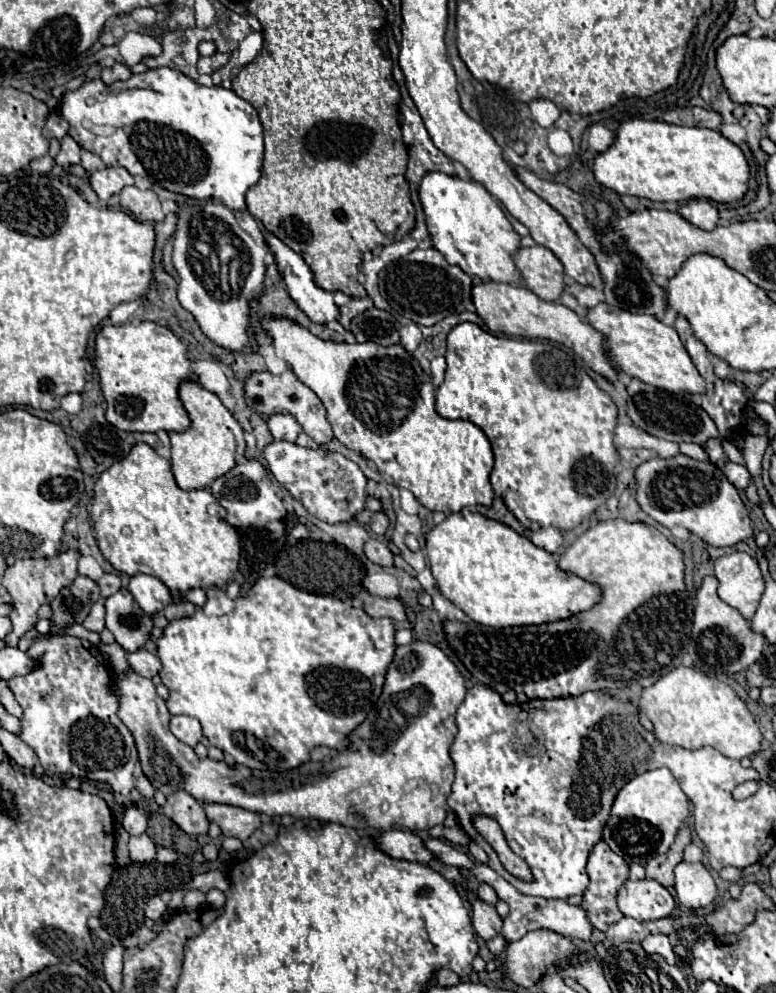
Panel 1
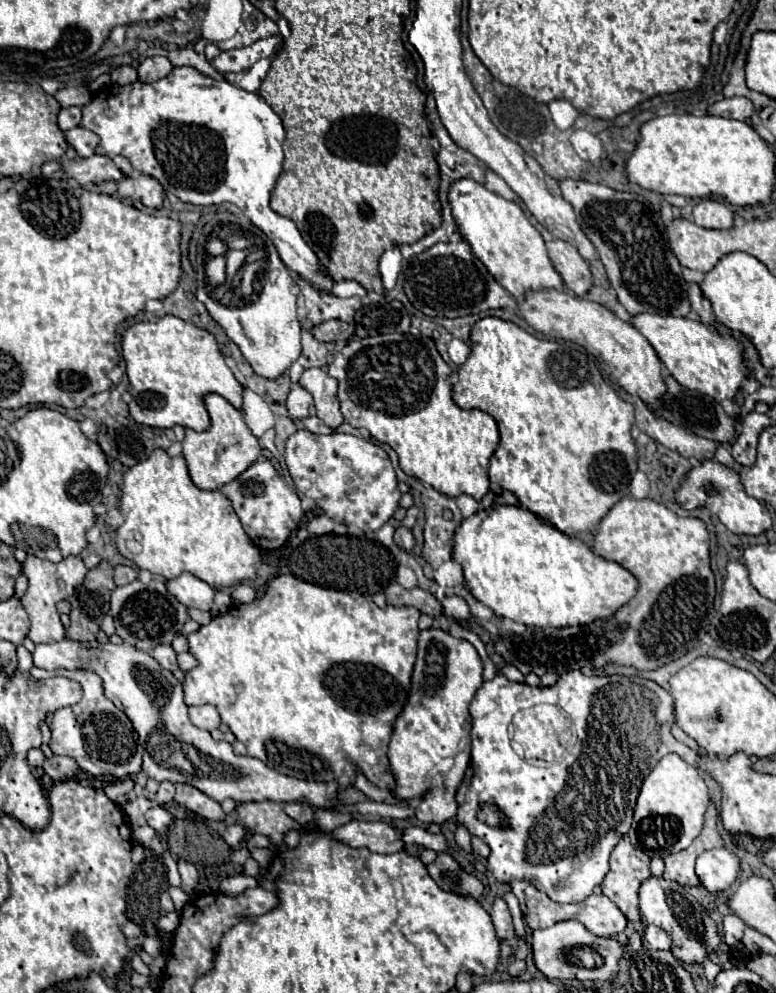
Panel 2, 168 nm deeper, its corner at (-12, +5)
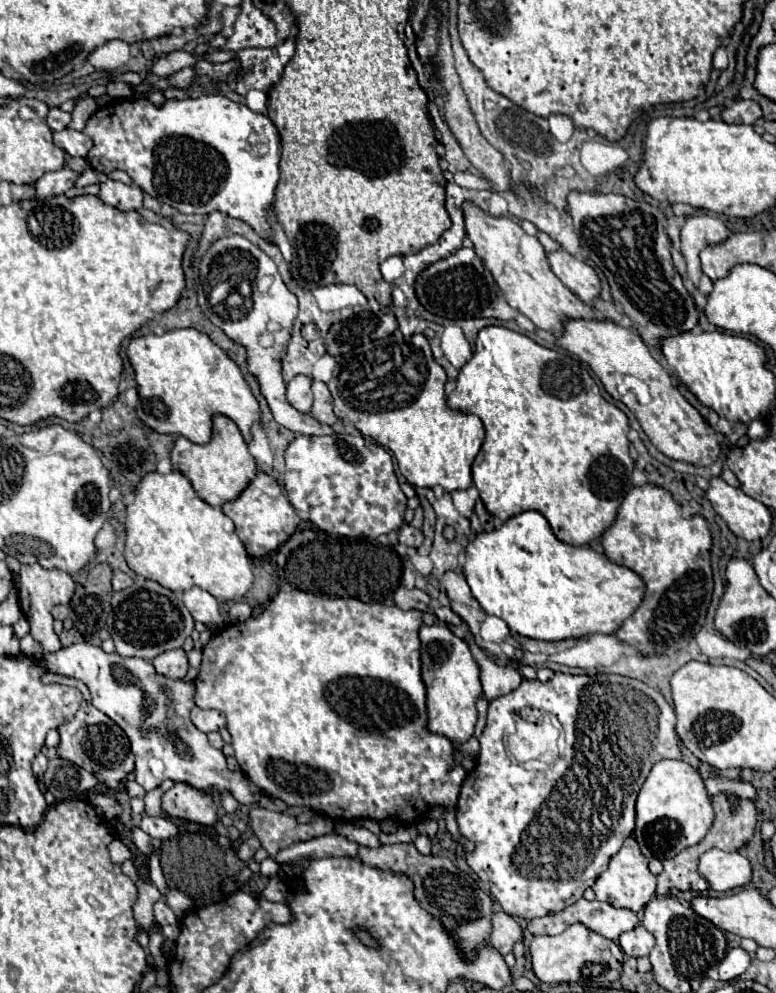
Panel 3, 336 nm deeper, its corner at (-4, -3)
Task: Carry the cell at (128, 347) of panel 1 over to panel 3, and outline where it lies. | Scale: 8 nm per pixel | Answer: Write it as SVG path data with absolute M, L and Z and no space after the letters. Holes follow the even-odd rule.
M172 329L162 335L142 335L142 337L130 339L126 355L134 369L134 377L138 383L138 395L142 399L136 405L136 417L152 431L176 433L176 435L190 439L192 443L204 445L210 441L212 417L216 413L230 417L238 425L238 429L246 441L250 439L252 425L260 423L258 401L252 395L246 379L242 377L242 371L216 343L212 343L208 339L208 335L204 335L196 329Z

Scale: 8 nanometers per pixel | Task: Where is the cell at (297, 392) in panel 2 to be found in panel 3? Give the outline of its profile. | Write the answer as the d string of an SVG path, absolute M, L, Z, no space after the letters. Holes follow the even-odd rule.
M294 377L286 385L286 399L300 413L310 413L310 407L312 407L310 381L312 381L310 377Z

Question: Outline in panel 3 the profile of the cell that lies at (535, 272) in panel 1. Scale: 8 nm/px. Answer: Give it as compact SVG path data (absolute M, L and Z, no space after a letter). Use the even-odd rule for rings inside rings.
M550 251L548 263L554 275L584 303L590 303L600 293L600 279L596 271L584 261L568 255L566 251Z

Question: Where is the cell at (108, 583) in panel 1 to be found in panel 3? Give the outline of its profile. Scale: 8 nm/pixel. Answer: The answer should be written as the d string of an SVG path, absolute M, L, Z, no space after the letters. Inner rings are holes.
M114 571L114 577L112 577L112 587L114 587L114 591L122 591L122 589L126 589L126 587L130 587L132 585L132 577L128 577L126 573L122 573L122 571Z

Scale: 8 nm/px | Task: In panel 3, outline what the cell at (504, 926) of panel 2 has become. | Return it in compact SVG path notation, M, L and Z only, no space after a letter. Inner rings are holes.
M496 911L492 915L492 935L490 945L498 949L502 955L512 953L512 945L522 941L522 927L504 911Z

